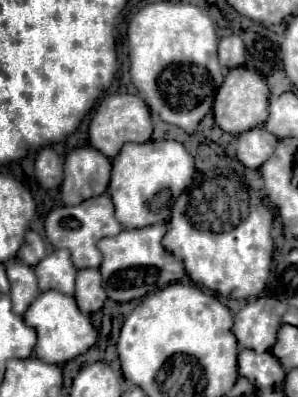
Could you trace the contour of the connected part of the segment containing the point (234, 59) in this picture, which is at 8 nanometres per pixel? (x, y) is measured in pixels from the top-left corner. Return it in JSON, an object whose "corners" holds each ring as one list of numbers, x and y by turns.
{"corners":[[229,35,219,41,219,61,227,69,241,67,245,63,245,43,239,35]]}

